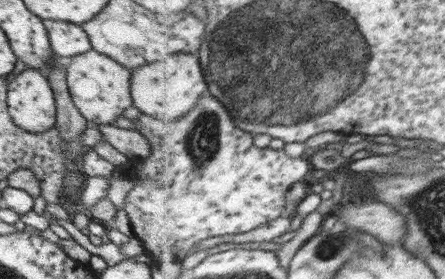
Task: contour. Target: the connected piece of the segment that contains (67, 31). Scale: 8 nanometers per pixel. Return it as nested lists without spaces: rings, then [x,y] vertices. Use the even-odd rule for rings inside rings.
[[[49,19],[42,23],[51,51],[58,56],[71,57],[90,50],[87,36],[79,25]]]

